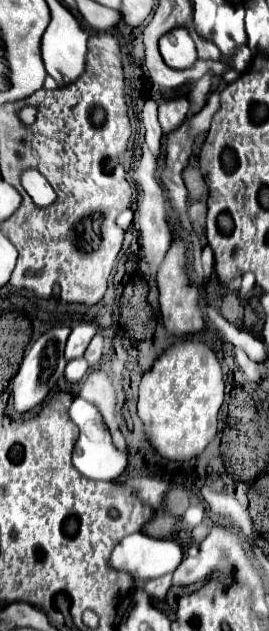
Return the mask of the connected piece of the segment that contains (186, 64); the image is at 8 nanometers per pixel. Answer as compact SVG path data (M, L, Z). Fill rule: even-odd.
M179 26L169 30L159 40L159 52L169 68L185 70L197 62L197 48L187 28Z

